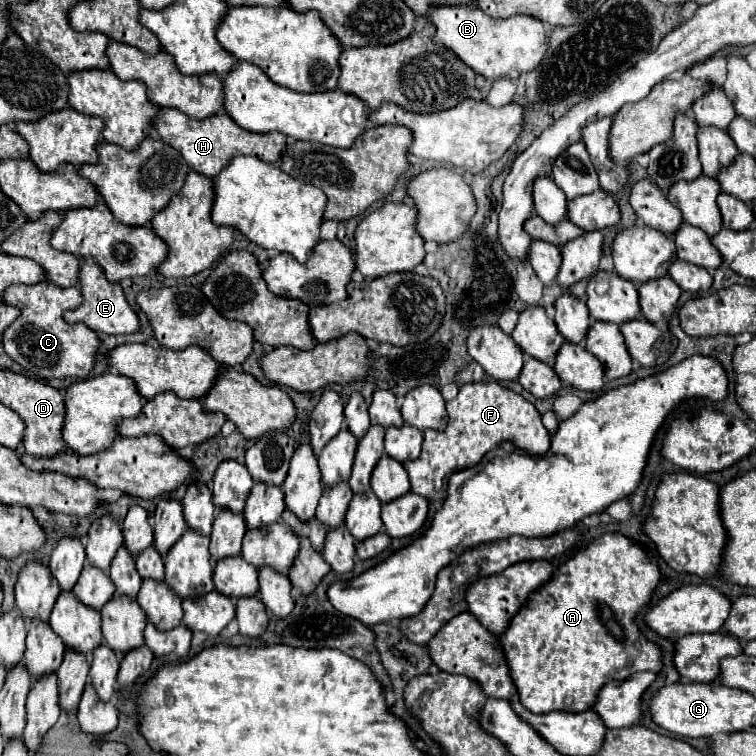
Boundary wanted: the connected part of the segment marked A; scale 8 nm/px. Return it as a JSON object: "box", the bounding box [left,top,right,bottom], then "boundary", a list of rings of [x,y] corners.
{"box":[500,534,664,714],"boundary":[[[604,534],[602,538],[594,540],[590,546],[586,546],[584,550],[578,550],[566,564],[562,564],[552,580],[548,584],[544,584],[540,590],[536,590],[530,600],[520,608],[520,612],[512,618],[508,630],[504,634],[500,634],[502,640],[502,648],[506,654],[506,660],[510,664],[510,676],[518,688],[518,698],[522,700],[522,706],[526,706],[530,712],[538,712],[538,714],[546,714],[546,712],[586,712],[586,708],[592,708],[596,702],[598,692],[608,684],[608,682],[618,682],[624,678],[630,678],[634,672],[642,672],[642,670],[652,670],[658,672],[662,670],[664,662],[662,662],[662,650],[660,646],[656,646],[654,642],[650,642],[644,632],[640,630],[636,616],[638,612],[650,604],[654,590],[658,588],[658,584],[662,582],[662,574],[658,568],[658,562],[638,544],[628,542],[628,538],[624,534]]]}

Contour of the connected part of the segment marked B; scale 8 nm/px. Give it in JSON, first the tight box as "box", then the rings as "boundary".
{"box":[428,6,548,80],"boundary":[[[440,6],[430,10],[428,20],[436,26],[434,40],[438,44],[450,48],[456,56],[460,56],[460,60],[474,68],[476,74],[492,80],[510,76],[512,72],[532,72],[546,56],[548,30],[542,20],[534,20],[532,16],[510,16],[506,20],[498,20],[472,6]]]}

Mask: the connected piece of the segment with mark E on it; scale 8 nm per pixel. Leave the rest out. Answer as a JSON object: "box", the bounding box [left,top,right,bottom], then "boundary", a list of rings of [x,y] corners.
{"box":[64,258,142,336],"boundary":[[[82,258],[80,286],[82,286],[82,294],[84,294],[82,306],[64,314],[64,318],[70,324],[84,322],[94,332],[114,334],[114,336],[118,336],[118,334],[134,334],[134,332],[138,332],[142,328],[142,322],[138,318],[138,312],[128,304],[124,292],[122,292],[122,286],[120,284],[110,284],[106,280],[106,274],[102,272],[102,268],[94,260],[84,260]]]}

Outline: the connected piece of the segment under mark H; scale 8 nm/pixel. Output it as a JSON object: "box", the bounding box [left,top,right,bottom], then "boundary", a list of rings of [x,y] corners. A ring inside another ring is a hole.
{"box":[154,108,288,176],"boundary":[[[162,108],[158,118],[154,120],[154,126],[162,136],[162,140],[168,142],[172,148],[176,148],[182,154],[182,158],[190,164],[190,168],[206,176],[216,176],[222,168],[226,168],[226,160],[230,160],[230,156],[256,156],[264,162],[278,164],[278,156],[282,156],[282,148],[286,146],[288,140],[280,132],[268,132],[268,134],[246,132],[244,128],[238,128],[238,124],[234,124],[234,120],[226,116],[226,112],[220,112],[204,120],[194,120],[184,112]]]}

